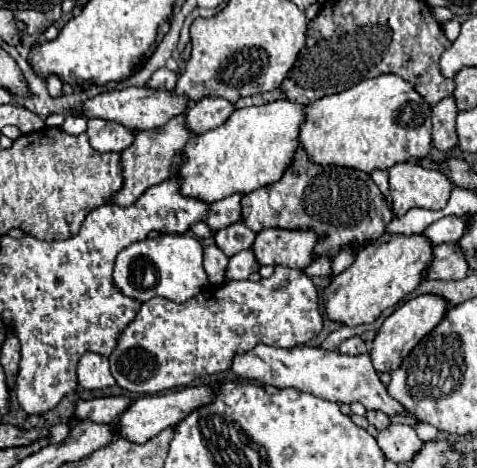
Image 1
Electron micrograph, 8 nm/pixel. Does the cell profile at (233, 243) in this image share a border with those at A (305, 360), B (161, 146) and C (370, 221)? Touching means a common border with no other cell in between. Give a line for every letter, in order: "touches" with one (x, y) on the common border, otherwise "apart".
A: apart
B: apart
C: touches (248, 227)

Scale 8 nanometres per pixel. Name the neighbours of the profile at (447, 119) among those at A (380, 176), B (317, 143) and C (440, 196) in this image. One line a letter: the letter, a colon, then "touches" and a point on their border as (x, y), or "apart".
A: apart
B: touches (431, 126)
C: apart

